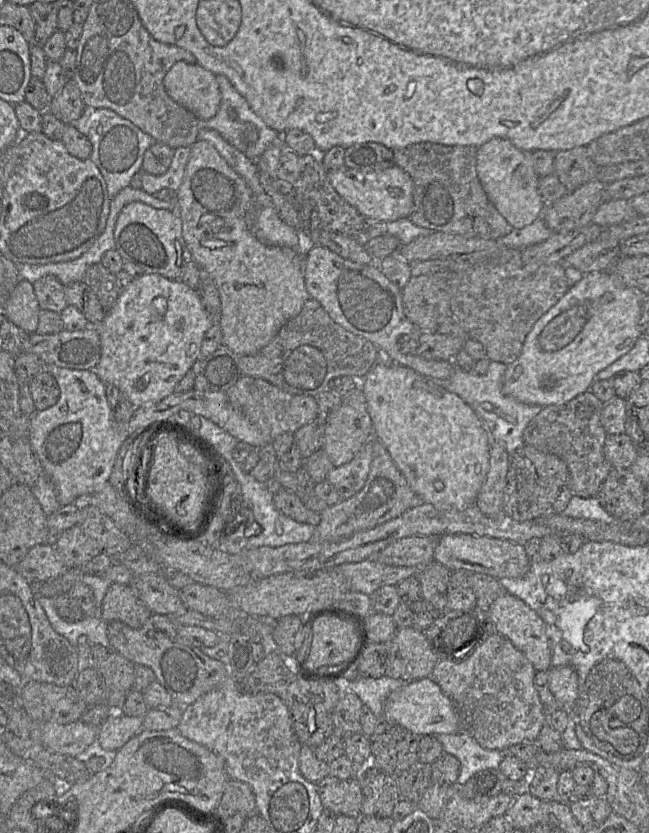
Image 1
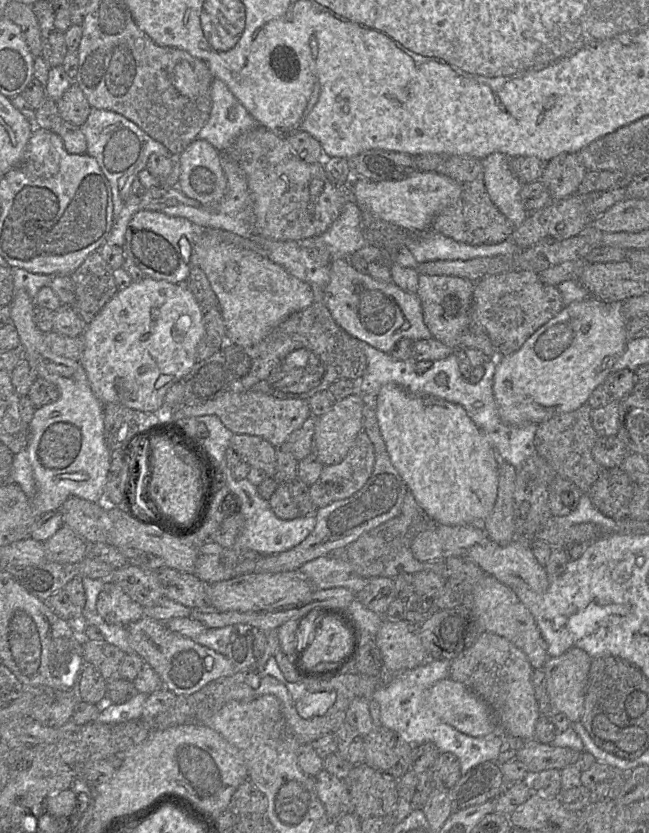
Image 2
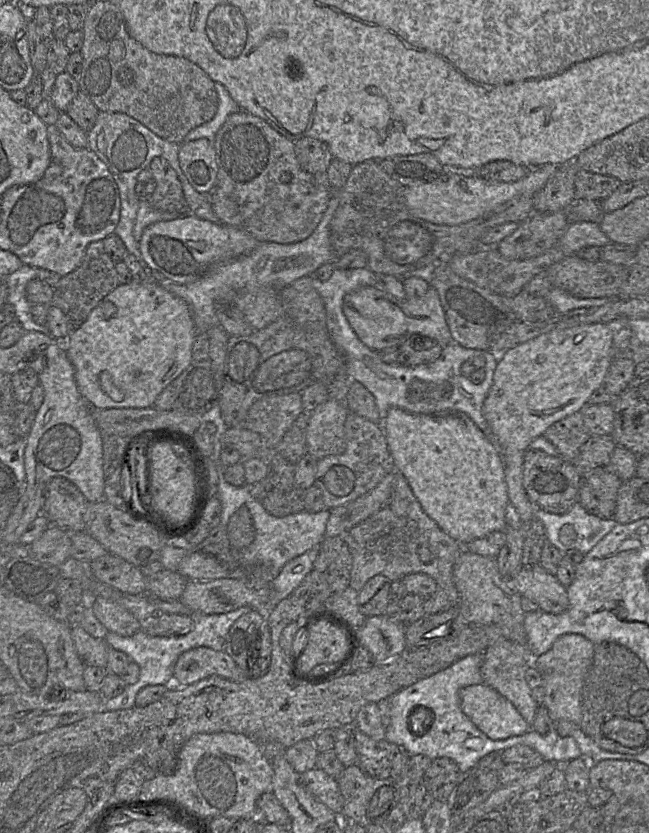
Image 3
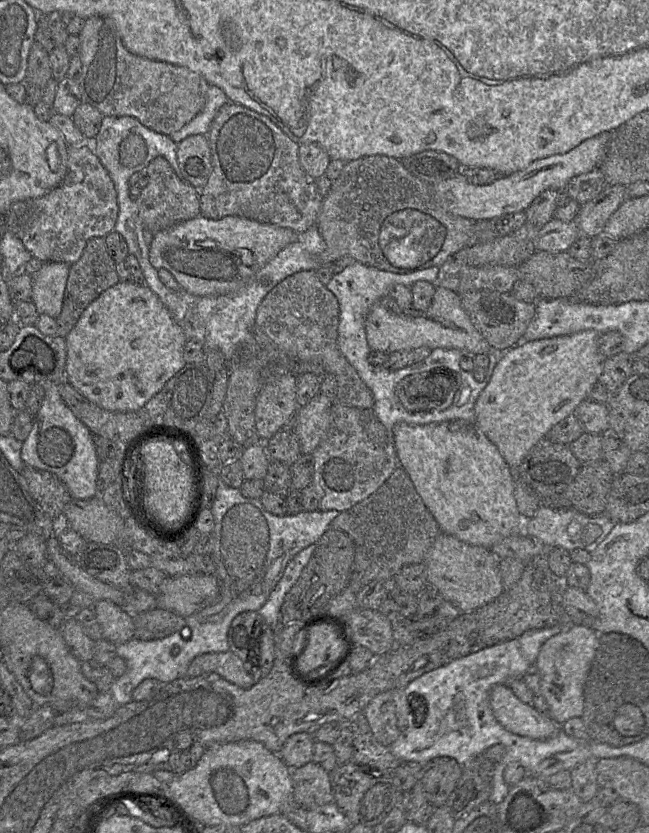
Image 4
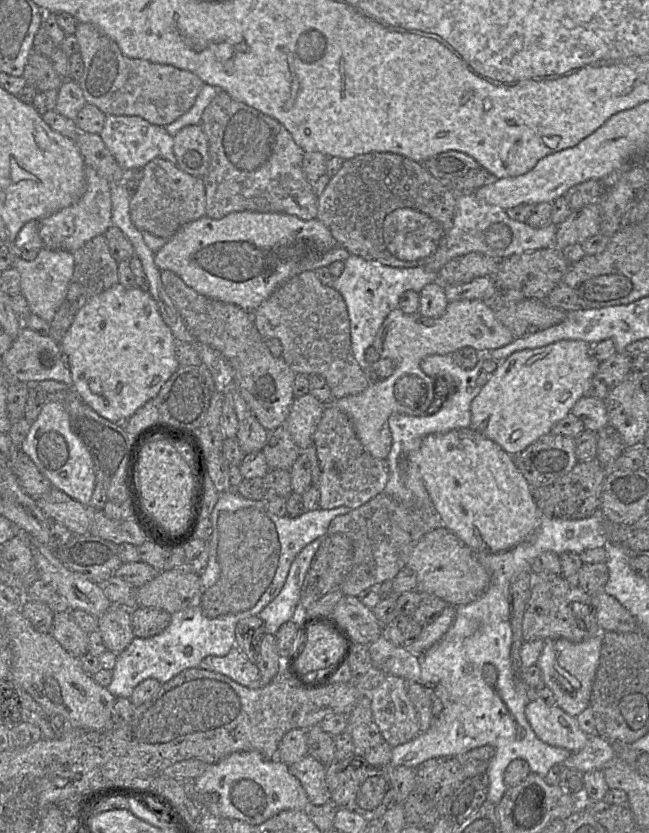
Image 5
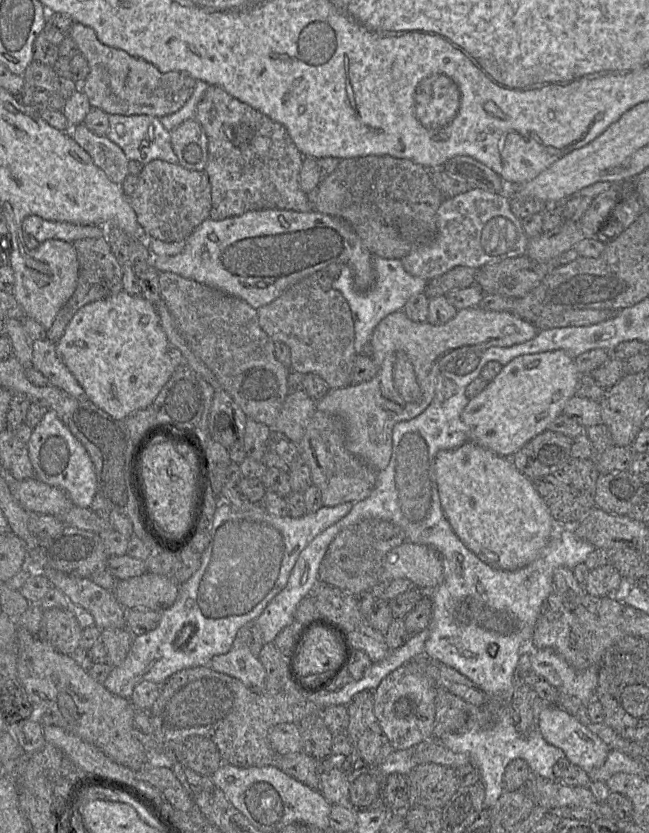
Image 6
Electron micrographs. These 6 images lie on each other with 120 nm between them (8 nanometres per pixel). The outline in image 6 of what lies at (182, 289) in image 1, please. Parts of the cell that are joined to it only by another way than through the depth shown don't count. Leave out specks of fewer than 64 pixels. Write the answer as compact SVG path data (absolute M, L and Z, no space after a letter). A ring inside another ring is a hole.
M124 290L81 307L56 343L57 355L83 388L88 400L117 421L124 421L133 412L152 405L174 372L168 355L169 347L155 305L142 295L133 296Z

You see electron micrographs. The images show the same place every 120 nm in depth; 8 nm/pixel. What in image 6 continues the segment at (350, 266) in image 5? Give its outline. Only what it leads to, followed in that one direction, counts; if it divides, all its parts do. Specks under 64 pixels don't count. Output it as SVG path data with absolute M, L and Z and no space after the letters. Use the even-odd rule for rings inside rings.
M374 257L372 260L375 271L375 284L366 293L359 293L353 286L352 270L343 265L340 276L333 281L332 288L341 292L349 304L354 322L354 348L356 355L370 341L376 326L391 313L402 311L406 302L419 293L424 293L427 282L425 279L409 274L400 259Z

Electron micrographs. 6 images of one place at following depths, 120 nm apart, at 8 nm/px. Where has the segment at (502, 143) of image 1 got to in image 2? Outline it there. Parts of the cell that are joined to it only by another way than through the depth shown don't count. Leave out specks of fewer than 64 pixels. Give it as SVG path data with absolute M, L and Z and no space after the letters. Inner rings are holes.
M494 152L483 158L485 188L496 208L516 228L528 217L520 192L523 184L512 173L510 158L503 153Z

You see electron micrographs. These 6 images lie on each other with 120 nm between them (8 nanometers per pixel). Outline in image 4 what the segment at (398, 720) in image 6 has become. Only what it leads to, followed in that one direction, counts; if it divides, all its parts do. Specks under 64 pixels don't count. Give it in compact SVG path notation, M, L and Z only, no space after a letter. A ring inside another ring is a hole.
M392 691L376 695L364 709L374 738L384 746L390 746L400 735L396 707Z

